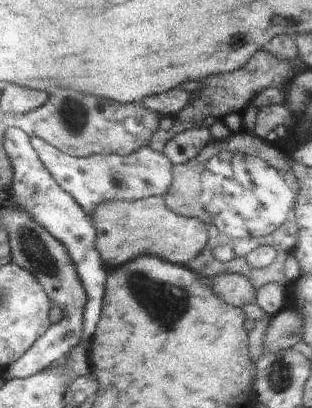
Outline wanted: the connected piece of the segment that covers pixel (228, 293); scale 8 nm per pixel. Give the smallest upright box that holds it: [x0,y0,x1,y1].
[205,274,256,308]

